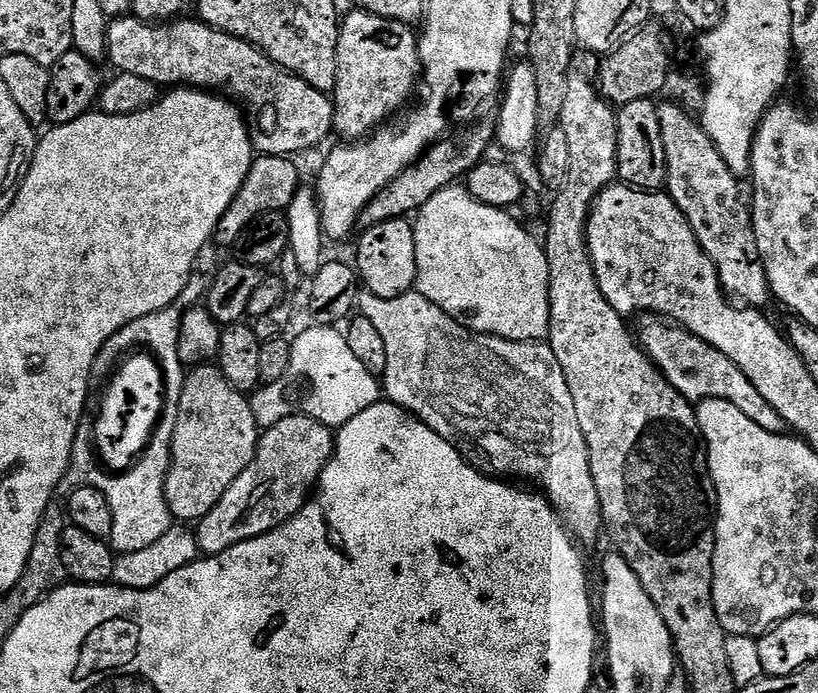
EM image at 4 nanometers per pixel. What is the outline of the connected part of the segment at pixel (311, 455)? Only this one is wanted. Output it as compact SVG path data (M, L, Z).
M309 416L282 418L282 422L263 429L250 466L238 474L234 486L222 494L218 506L195 525L201 553L217 556L238 542L274 530L298 514L308 503L310 493L319 485L322 470L330 462L335 448L333 429Z

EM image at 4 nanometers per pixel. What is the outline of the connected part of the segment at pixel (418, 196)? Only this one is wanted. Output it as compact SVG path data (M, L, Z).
M491 123L475 125L476 132L468 132L464 137L449 135L447 138L437 140L415 164L411 164L400 177L388 184L374 197L360 212L358 221L361 229L372 228L387 220L399 220L411 217L420 211L434 194L444 188L451 188L457 182L463 181L468 173L485 159L488 147L494 144L494 128Z

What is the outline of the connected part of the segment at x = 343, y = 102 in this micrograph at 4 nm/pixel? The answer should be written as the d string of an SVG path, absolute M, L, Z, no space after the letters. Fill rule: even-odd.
M352 10L349 16L345 15L341 19L338 34L336 91L334 93L334 118L332 119L335 135L344 136L340 138L348 142L365 139L389 118L395 117L405 107L403 104L411 96L413 99L421 76L418 36L409 25L403 24L400 20L382 18L373 12Z

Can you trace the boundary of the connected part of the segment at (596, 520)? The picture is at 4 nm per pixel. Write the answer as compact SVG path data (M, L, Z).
M367 290L361 291L358 312L370 318L386 345L382 392L391 403L412 413L430 426L430 430L446 438L446 442L454 445L461 456L484 475L513 481L529 480L537 484L540 487L537 489L548 497L548 503L564 521L564 527L581 545L592 544L602 536L604 519L600 513L594 474L590 474L586 438L582 438L574 398L570 398L566 374L562 366L558 366L551 344L539 340L503 340L471 332L450 318L446 310L434 306L434 302L415 290L398 298L378 298Z

